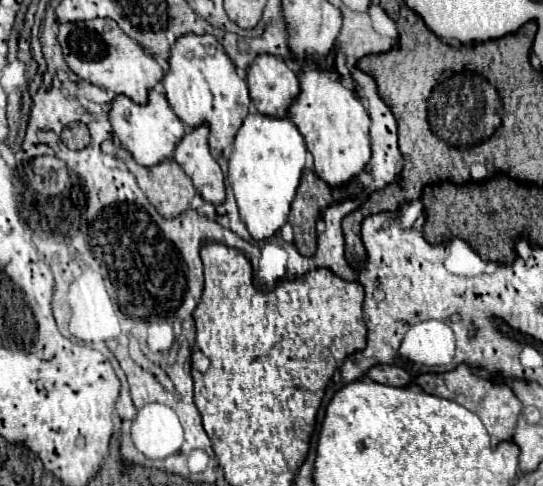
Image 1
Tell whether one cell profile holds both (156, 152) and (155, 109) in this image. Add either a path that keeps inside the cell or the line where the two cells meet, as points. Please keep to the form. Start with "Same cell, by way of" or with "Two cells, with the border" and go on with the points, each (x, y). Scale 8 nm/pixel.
Same cell, by way of (161, 119)

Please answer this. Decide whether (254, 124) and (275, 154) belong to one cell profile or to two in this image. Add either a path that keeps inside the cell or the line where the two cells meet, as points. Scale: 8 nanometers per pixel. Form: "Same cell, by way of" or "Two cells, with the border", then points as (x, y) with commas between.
Same cell, by way of (250, 134), (271, 160)

